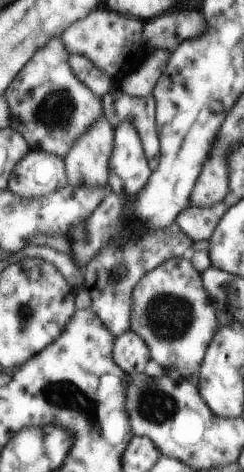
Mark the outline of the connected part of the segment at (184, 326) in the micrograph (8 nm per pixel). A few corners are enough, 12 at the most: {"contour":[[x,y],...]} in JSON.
{"contour":[[169,259],[133,293],[133,329],[175,379],[220,330],[203,275]]}

